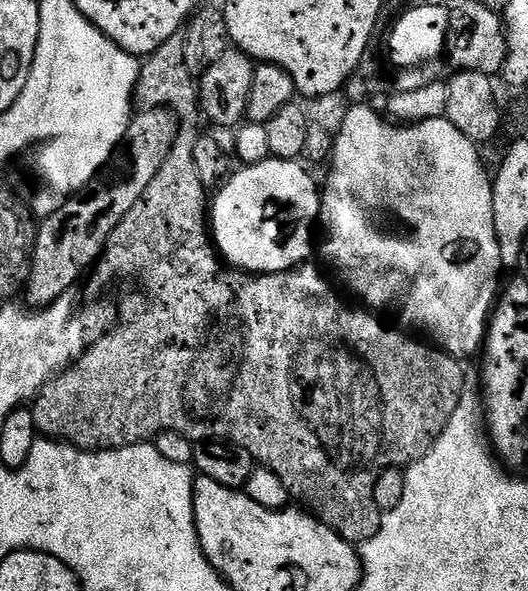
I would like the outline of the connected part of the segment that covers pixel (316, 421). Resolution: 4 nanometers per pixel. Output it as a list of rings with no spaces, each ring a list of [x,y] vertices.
[[[184,33],[174,34],[140,63],[135,98],[145,108],[163,106],[172,110],[177,115],[181,127],[178,129],[169,158],[163,164],[163,168],[159,168],[159,176],[155,176],[155,180],[147,184],[147,192],[143,192],[143,196],[135,200],[135,208],[131,208],[131,212],[127,212],[127,216],[119,220],[115,232],[111,232],[105,245],[105,253],[96,263],[95,275],[97,274],[101,282],[137,277],[141,281],[141,290],[145,293],[145,298],[137,298],[134,302],[127,303],[125,311],[122,314],[120,311],[119,314],[119,318],[122,318],[121,326],[114,325],[102,334],[68,370],[62,370],[38,392],[31,403],[33,423],[37,426],[38,435],[90,452],[121,450],[125,446],[145,444],[156,439],[162,430],[179,432],[179,436],[187,436],[194,444],[210,440],[235,442],[238,446],[247,448],[247,452],[251,452],[254,463],[268,466],[271,472],[275,472],[275,476],[279,476],[279,480],[283,480],[283,484],[287,484],[290,499],[297,501],[298,498],[302,507],[308,508],[313,517],[320,522],[326,522],[336,534],[354,544],[363,544],[371,540],[379,532],[383,517],[383,512],[375,504],[375,480],[379,480],[379,476],[387,468],[405,468],[418,462],[433,447],[443,428],[447,428],[451,412],[459,408],[461,393],[467,388],[465,370],[461,367],[464,365],[436,345],[404,329],[396,330],[395,327],[380,322],[377,319],[380,317],[374,311],[368,308],[356,310],[355,307],[341,302],[340,296],[333,291],[332,284],[313,267],[313,264],[302,264],[278,274],[251,274],[236,268],[221,270],[222,259],[207,229],[207,187],[201,183],[193,163],[195,144],[199,137],[199,131],[193,127],[197,118],[199,119],[199,86],[194,74],[187,68]]]

